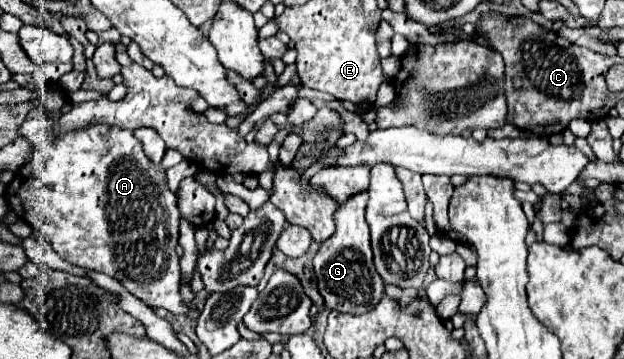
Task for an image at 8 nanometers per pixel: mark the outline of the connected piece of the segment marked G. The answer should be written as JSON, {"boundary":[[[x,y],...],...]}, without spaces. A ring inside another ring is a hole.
{"boundary":[[[367,191],[353,195],[335,213],[337,231],[321,243],[317,255],[313,257],[313,267],[317,275],[317,287],[325,299],[325,307],[331,311],[341,311],[349,315],[361,315],[377,307],[385,293],[385,283],[373,267],[373,255],[369,245],[369,227],[365,223],[365,207],[369,195]]]}

